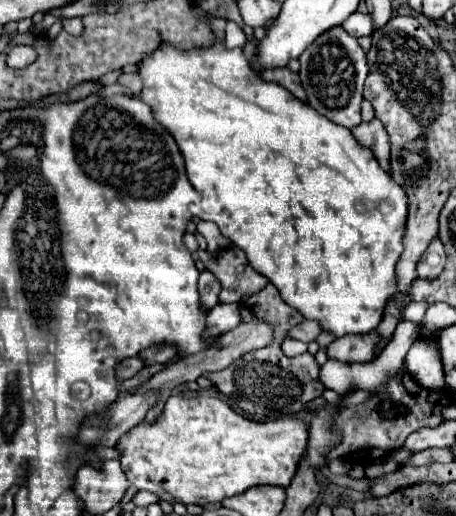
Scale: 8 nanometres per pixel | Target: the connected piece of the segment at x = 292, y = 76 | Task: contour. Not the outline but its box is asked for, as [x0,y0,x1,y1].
[260,68,306,102]

